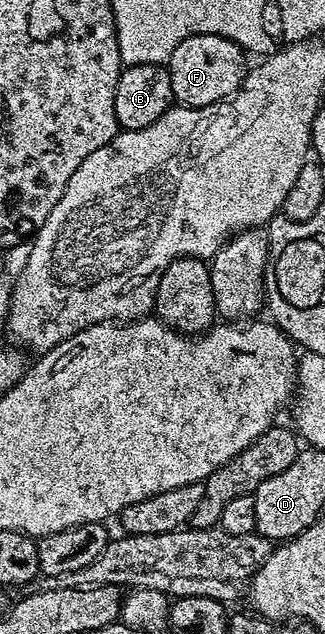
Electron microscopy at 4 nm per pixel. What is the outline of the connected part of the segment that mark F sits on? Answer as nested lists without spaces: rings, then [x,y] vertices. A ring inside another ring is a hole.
[[[200,34],[189,36],[172,50],[168,61],[171,97],[183,108],[203,108],[233,96],[242,86],[248,71],[247,53],[236,43],[231,43],[230,60],[218,60],[224,41],[221,36]]]

